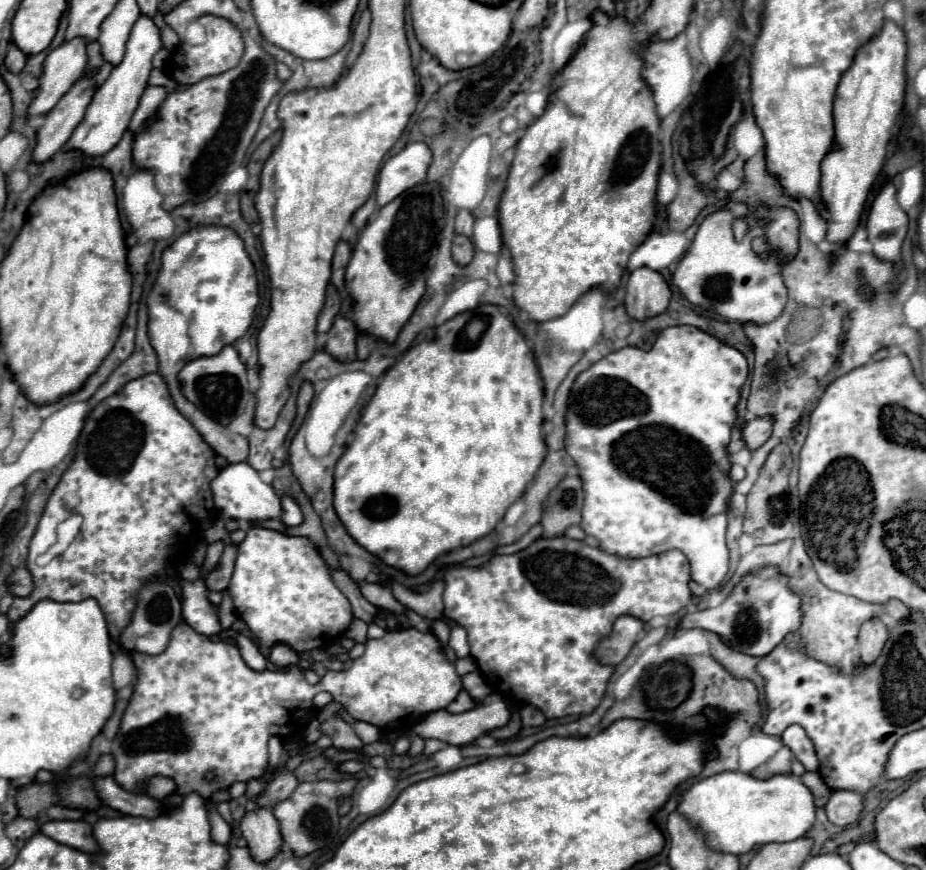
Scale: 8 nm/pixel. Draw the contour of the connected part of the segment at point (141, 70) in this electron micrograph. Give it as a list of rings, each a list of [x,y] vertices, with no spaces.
[[[141,15],[135,23],[135,35],[131,31],[129,41],[127,41],[127,51],[125,57],[119,65],[113,67],[109,79],[97,89],[91,105],[87,107],[85,119],[79,123],[79,127],[73,131],[71,139],[67,141],[67,147],[71,149],[81,149],[83,153],[97,157],[107,153],[111,147],[115,147],[115,143],[119,143],[121,135],[127,131],[127,125],[137,109],[139,97],[143,93],[143,89],[147,87],[149,75],[151,75],[151,59],[153,55],[163,47],[161,35],[159,35],[159,27],[155,25],[155,21],[147,15]]]

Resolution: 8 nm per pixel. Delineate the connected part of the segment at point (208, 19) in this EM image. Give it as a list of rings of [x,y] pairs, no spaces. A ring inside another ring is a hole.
[[[201,15],[197,21],[205,27],[207,41],[201,43],[201,45],[181,43],[179,49],[175,49],[175,53],[173,53],[173,69],[169,69],[169,77],[173,77],[179,85],[195,85],[205,77],[221,75],[221,73],[233,69],[241,61],[243,51],[245,51],[241,31],[233,21],[217,17],[217,15]]]

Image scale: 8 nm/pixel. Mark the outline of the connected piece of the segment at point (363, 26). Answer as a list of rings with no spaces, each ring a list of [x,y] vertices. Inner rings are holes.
[[[365,9],[365,11],[361,13],[361,19],[359,19],[355,31],[353,31],[353,41],[351,41],[351,51],[349,51],[349,55],[347,55],[347,61],[345,61],[345,71],[351,69],[351,65],[353,65],[353,63],[357,61],[357,57],[359,57],[359,53],[361,53],[361,49],[363,49],[367,37],[369,37],[369,23],[371,23],[371,15],[369,15],[369,11]]]

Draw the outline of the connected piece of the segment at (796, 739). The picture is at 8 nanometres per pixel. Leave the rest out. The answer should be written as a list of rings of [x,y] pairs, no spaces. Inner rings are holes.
[[[799,725],[787,727],[787,731],[781,735],[781,739],[783,739],[783,745],[787,745],[793,751],[793,755],[803,763],[803,767],[807,771],[817,771],[817,767],[819,767],[817,753],[803,727],[799,727]]]

